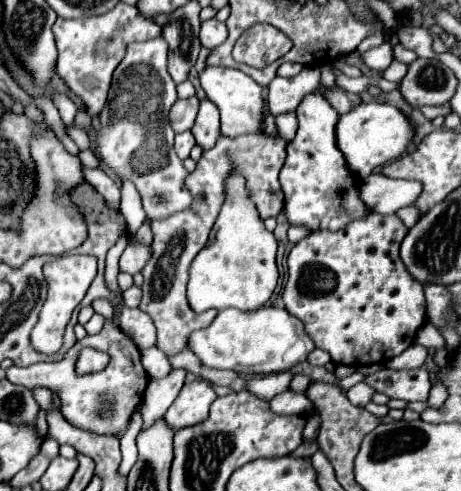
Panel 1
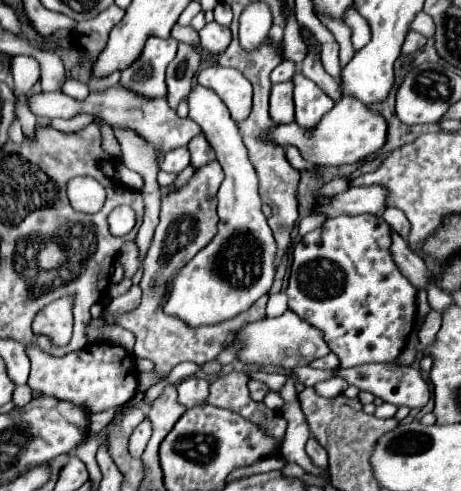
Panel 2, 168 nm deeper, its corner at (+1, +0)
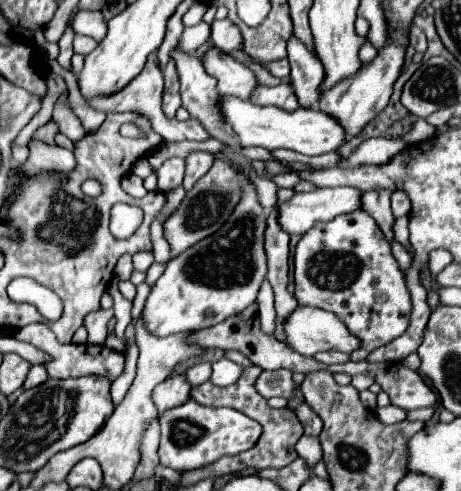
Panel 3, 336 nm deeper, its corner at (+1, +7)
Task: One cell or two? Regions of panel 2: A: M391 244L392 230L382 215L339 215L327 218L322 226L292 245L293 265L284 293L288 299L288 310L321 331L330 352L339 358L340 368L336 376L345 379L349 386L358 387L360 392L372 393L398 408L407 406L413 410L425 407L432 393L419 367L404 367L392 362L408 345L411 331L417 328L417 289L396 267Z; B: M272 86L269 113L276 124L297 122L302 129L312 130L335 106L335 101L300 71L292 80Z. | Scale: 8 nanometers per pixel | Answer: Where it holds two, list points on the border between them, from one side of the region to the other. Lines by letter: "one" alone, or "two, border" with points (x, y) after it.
A: two, border (391, 362), (370, 362), (340, 368)
B: two, border (292, 80), (293, 90), (291, 97), (295, 121)

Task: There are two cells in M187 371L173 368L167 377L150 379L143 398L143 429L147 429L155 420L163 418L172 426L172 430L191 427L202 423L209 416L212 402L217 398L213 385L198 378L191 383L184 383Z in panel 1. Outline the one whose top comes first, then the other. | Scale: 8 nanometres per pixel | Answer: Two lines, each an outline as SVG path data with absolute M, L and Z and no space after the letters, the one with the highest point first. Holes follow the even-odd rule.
M173 368L172 373L167 377L150 379L143 398L143 429L147 429L155 420L164 418L166 411L172 402L178 397L187 371Z
M198 378L184 383L163 419L172 426L172 430L197 425L208 418L210 406L216 398L209 381Z

